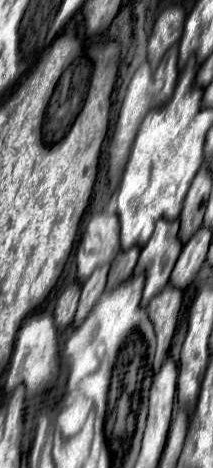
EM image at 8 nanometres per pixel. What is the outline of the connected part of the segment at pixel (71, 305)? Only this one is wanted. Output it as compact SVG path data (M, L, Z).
M79 283L69 285L57 299L57 307L55 307L55 323L59 329L67 329L73 321L75 309L77 309L77 301L79 301L79 293L81 287Z

